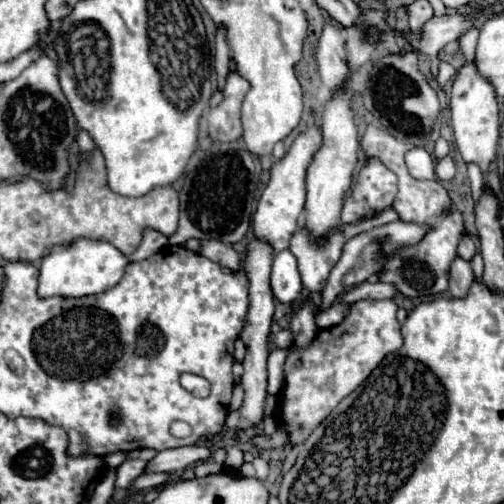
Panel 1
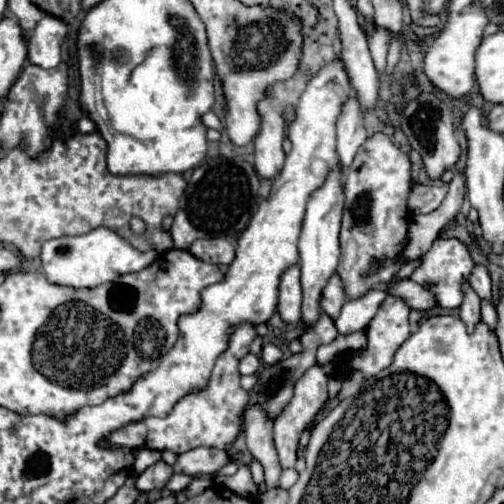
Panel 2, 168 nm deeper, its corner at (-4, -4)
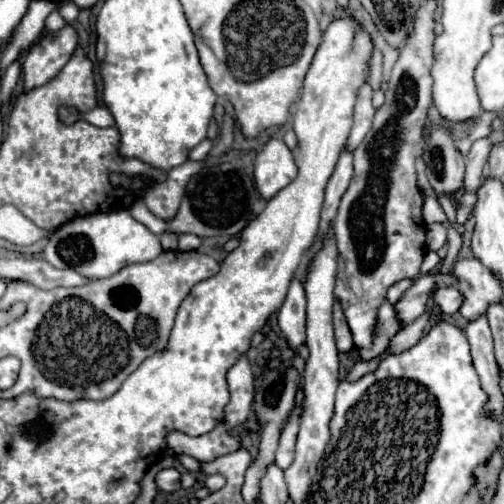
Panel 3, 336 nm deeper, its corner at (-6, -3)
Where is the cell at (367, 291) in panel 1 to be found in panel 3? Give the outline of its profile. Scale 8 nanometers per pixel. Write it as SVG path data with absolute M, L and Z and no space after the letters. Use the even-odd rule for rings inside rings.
M445 286L445 288L439 288L435 294L433 294L433 302L445 312L445 314L455 314L459 310L459 304L463 302L463 296L461 292L455 288L455 286Z

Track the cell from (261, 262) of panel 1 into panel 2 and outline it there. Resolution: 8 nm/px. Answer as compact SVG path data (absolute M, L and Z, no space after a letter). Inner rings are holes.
M259 405L247 409L243 421L245 421L247 449L263 467L265 487L267 489L279 487L279 477L283 469L279 465L279 457L273 445L273 423Z

